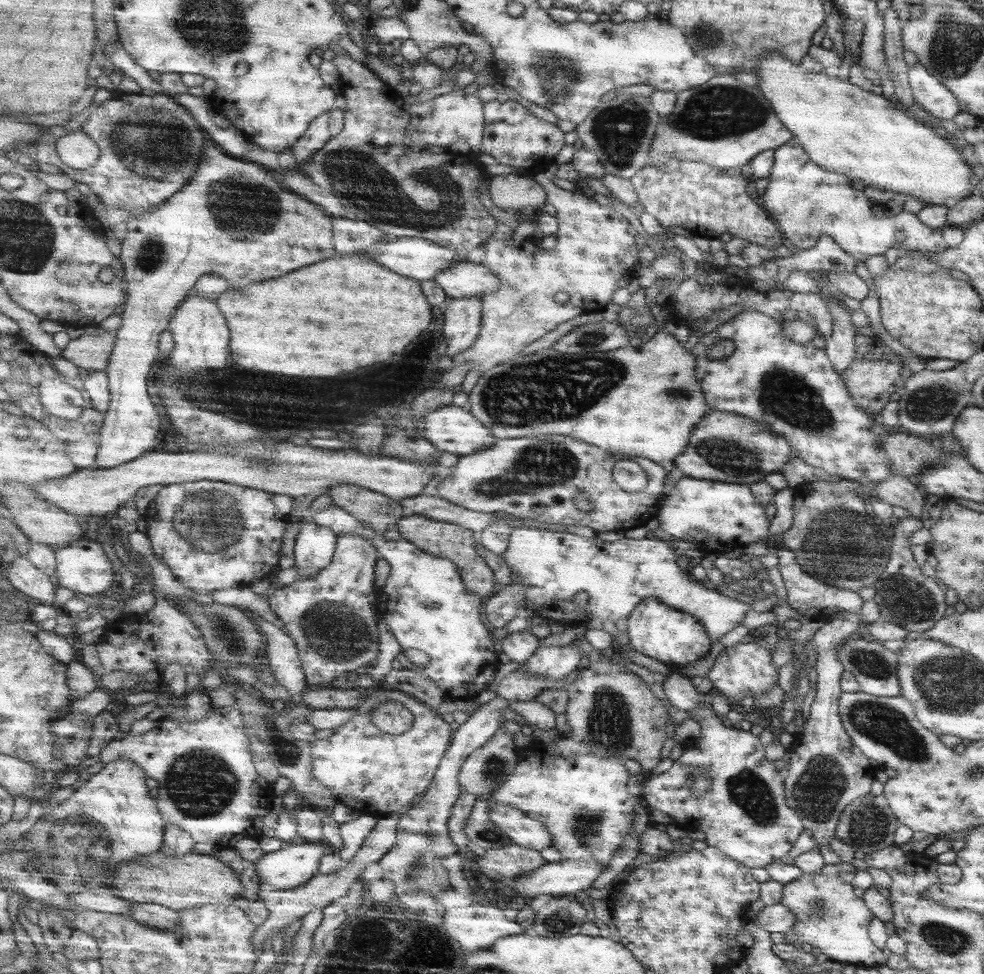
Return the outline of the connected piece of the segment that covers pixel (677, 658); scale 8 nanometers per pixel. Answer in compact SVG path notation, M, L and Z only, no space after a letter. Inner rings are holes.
M645 598L635 608L635 614L631 614L631 618L627 618L627 622L629 622L627 632L631 636L629 650L641 652L661 664L667 664L669 668L679 666L679 664L687 666L695 660L705 658L709 654L709 650L713 648L713 644L717 642L699 618L667 606L659 598Z

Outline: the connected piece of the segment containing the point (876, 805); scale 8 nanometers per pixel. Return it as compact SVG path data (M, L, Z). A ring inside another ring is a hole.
M865 794L863 798L855 798L855 802L851 802L847 806L847 810L843 810L839 816L839 822L835 826L835 840L845 842L855 852L863 852L865 856L891 846L893 844L893 832L899 826L899 822L891 816L887 806L889 804L881 794L879 796Z

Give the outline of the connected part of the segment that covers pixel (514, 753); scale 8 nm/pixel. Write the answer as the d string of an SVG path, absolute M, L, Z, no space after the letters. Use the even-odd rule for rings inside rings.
M505 722L505 726L483 748L479 748L475 754L471 754L471 758L467 758L467 764L461 772L463 792L471 792L483 800L495 796L495 790L513 774L515 764L519 764L519 748L513 744L513 736L519 732L519 728L521 726L517 722Z

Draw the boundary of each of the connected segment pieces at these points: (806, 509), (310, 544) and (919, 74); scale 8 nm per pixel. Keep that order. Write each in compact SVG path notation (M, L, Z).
M843 480L795 486L793 524L781 534L781 542L795 556L797 566L805 574L817 582L823 582L825 586L855 594L861 588L871 588L889 560L887 540L857 486L857 482Z
M303 520L299 524L295 560L301 578L319 576L323 570L331 566L339 546L339 536L325 526L313 524L311 520Z
M919 64L909 68L907 82L911 86L913 104L927 116L937 120L953 120L959 114L957 98L931 74L927 74L927 68Z

